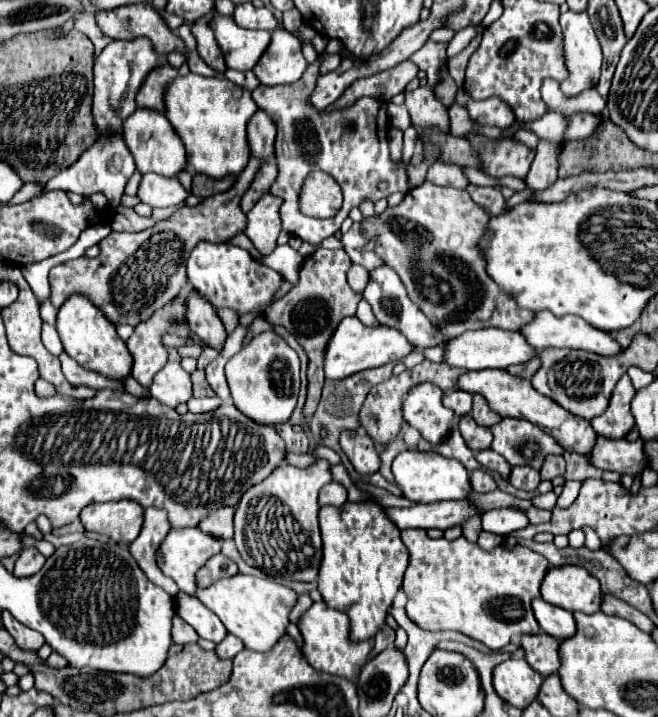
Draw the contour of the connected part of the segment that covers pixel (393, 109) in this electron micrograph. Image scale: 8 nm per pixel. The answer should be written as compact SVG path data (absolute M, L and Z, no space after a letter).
M388 105L388 113L390 113L390 125L396 129L406 131L412 125L410 115L408 115L404 105Z

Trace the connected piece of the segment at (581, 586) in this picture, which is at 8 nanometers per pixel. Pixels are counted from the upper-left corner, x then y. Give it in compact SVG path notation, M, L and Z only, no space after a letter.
M578 565L550 569L540 587L542 599L572 613L596 613L604 601L598 579Z

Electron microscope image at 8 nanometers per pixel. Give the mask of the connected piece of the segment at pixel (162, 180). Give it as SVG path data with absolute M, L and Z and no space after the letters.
M144 173L138 187L138 199L150 207L174 207L184 203L188 193L178 177L162 177L158 173Z

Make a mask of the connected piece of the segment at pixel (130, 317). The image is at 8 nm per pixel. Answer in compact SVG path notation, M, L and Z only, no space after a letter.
M250 159L250 163L246 165L246 169L240 173L236 185L230 191L206 197L204 201L200 201L194 207L182 205L178 207L170 217L158 221L154 227L140 231L140 233L118 233L112 231L108 237L104 237L98 247L100 247L100 255L90 259L90 257L78 257L74 261L56 265L50 271L50 301L56 309L62 307L62 303L66 301L66 297L78 293L78 295L86 295L98 309L102 309L102 313L114 323L128 323L128 325L138 325L140 321L146 321L156 309L160 309L162 305L166 305L170 299L174 299L184 287L186 287L186 257L190 255L192 247L206 239L206 241L214 241L214 243L226 243L232 237L244 233L246 229L246 215L240 211L240 197L244 195L244 191L250 187L256 171L260 167L258 159Z

